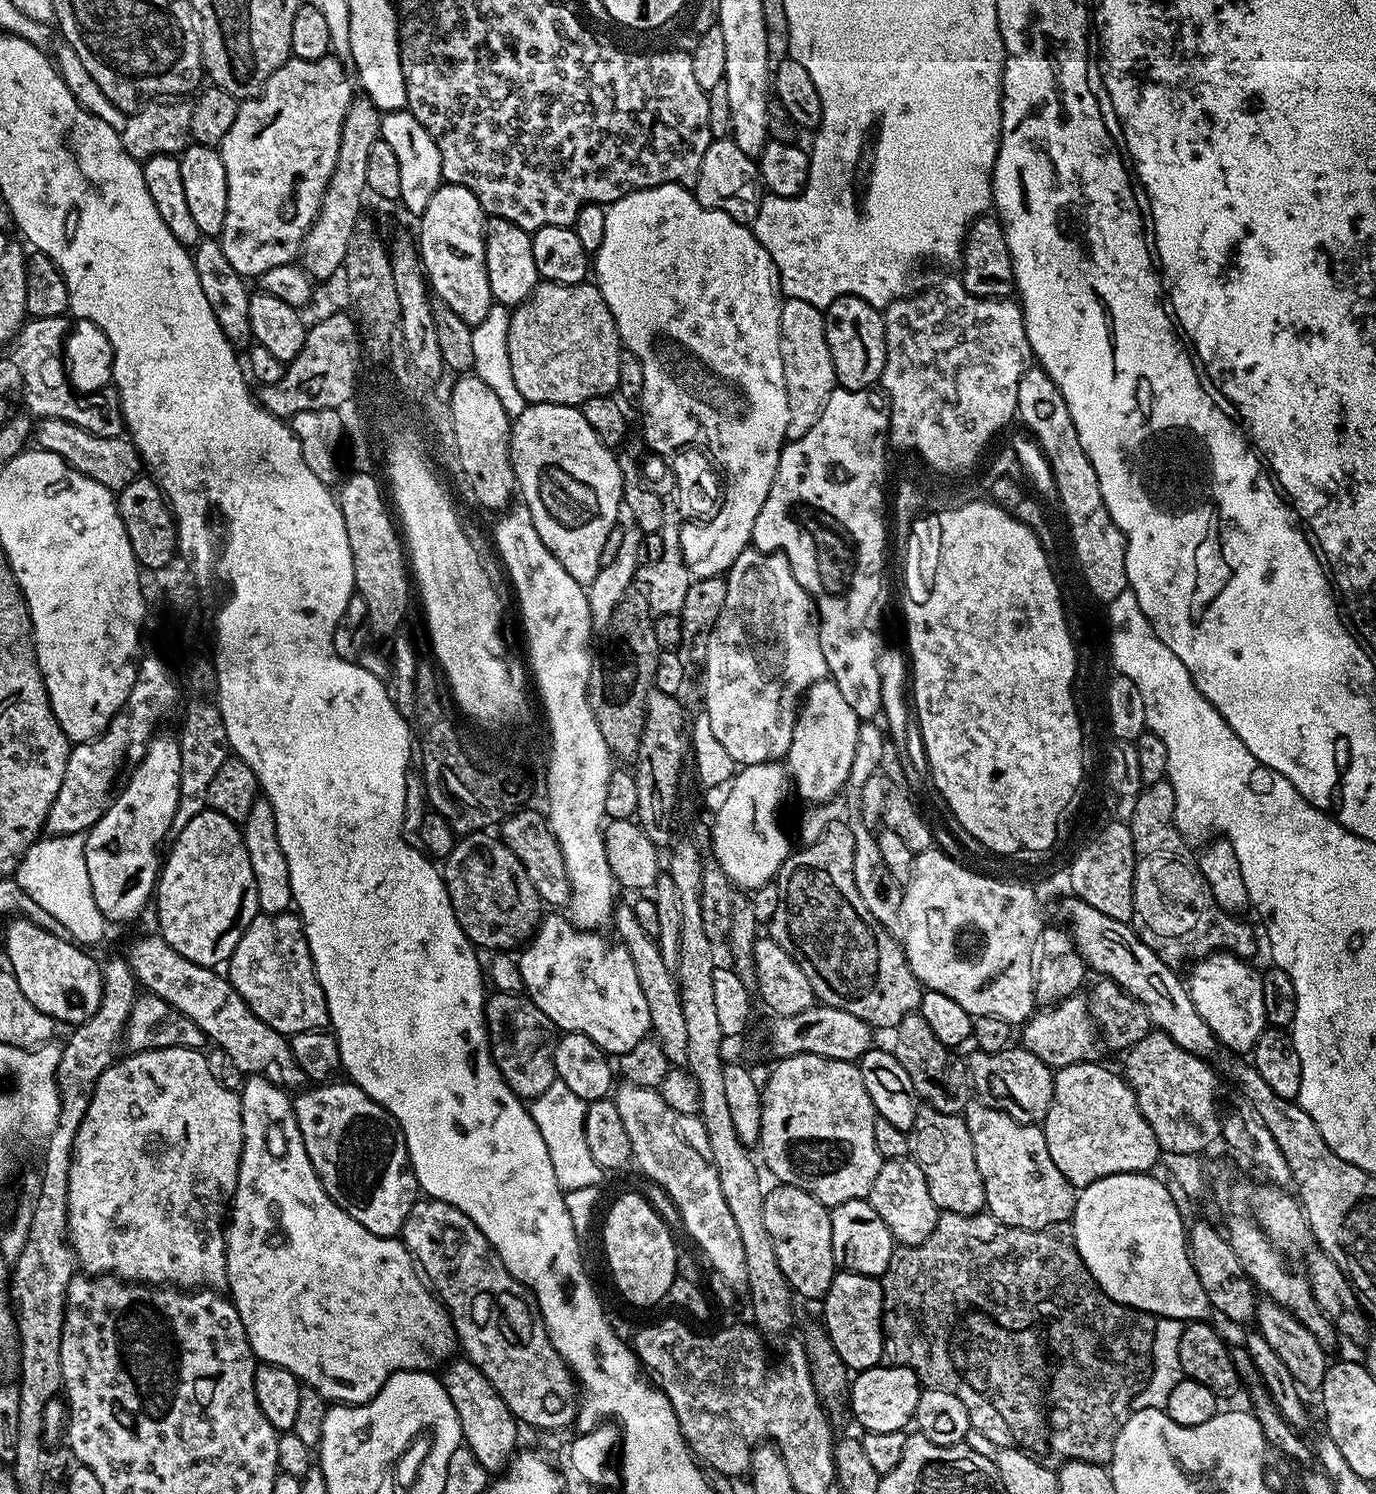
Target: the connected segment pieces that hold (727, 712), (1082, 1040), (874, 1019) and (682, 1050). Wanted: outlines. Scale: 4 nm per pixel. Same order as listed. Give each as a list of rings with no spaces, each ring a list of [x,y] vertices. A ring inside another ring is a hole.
[[[749,546],[742,554],[738,554],[738,558],[726,573],[726,579],[728,582],[726,606],[722,606],[722,614],[718,618],[716,629],[708,637],[708,650],[702,660],[704,663],[704,708],[702,708],[702,712],[708,717],[710,730],[714,730],[718,742],[722,742],[722,747],[730,753],[730,758],[734,758],[737,766],[780,762],[787,757],[790,750],[790,742],[796,725],[796,713],[800,710],[804,693],[810,690],[810,686],[814,686],[819,680],[828,676],[826,658],[822,658],[820,618],[816,615],[816,604],[812,600],[812,595],[798,582],[798,578],[794,578],[794,570],[790,570],[790,562],[781,551],[759,552],[757,548]]]
[[[1083,995],[1067,996],[1051,1006],[1044,1006],[1035,1014],[1028,1017],[1023,1025],[1023,1047],[1030,1049],[1042,1062],[1055,1070],[1071,1064],[1083,1064],[1097,1059],[1102,1052],[1102,1044],[1098,1039],[1098,1029],[1092,1021],[1092,1012],[1088,1001]],[[1040,1012],[1040,1013],[1039,1013]]]
[[[844,822],[832,823],[820,840],[799,851],[793,851],[777,872],[779,904],[770,923],[770,938],[798,962],[819,1003],[846,1010],[846,1014],[862,1018],[862,1022],[872,1025],[873,1029],[895,1029],[906,1014],[919,1009],[922,985],[916,981],[906,962],[901,941],[875,920],[858,894],[854,882],[854,837],[850,826]]]
[[[617,903],[612,913],[611,925],[616,928],[619,943],[630,954],[630,962],[634,962],[634,971],[638,974],[638,986],[642,986],[642,994],[646,997],[646,1006],[650,1006],[650,1022],[654,1038],[665,1051],[669,1065],[687,1065],[686,1054],[686,1017],[682,1014],[682,998],[676,983],[674,972],[666,968],[662,962],[662,951],[657,944],[657,937],[646,934],[631,903]]]

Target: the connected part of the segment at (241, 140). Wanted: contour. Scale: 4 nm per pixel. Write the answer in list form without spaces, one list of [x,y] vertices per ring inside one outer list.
[[[332,54],[326,55],[320,60],[289,58],[264,84],[264,90],[258,98],[248,98],[241,103],[238,114],[234,118],[234,126],[230,126],[226,138],[222,138],[222,142],[218,146],[222,166],[226,166],[226,186],[228,187],[226,222],[224,223],[224,229],[220,232],[218,241],[222,253],[226,254],[227,261],[230,262],[237,274],[243,278],[250,278],[250,276],[259,278],[266,270],[274,270],[274,266],[286,266],[293,263],[304,247],[304,239],[310,230],[310,226],[316,221],[316,215],[320,213],[322,198],[326,194],[326,186],[330,182],[330,174],[334,174],[334,164],[338,162],[342,124],[354,99],[354,91],[352,92],[353,81],[350,79],[349,69],[347,67],[344,69],[339,63],[343,64]]]

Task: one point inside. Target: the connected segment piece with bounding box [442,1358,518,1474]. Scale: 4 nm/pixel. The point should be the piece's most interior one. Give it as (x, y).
(488, 1428)

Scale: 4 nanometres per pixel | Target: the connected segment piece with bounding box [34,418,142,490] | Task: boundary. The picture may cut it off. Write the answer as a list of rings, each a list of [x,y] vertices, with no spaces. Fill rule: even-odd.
[[[44,418],[35,425],[34,440],[43,451],[58,454],[74,470],[86,474],[86,478],[94,478],[94,482],[102,482],[102,486],[113,490],[130,486],[142,475],[141,454],[128,438],[99,437],[65,420]]]

